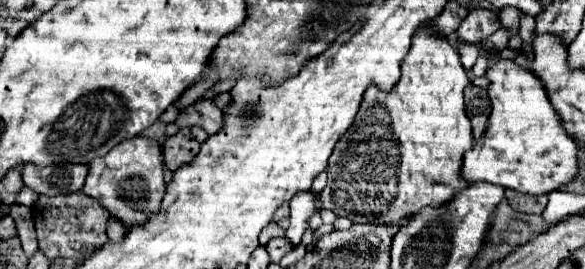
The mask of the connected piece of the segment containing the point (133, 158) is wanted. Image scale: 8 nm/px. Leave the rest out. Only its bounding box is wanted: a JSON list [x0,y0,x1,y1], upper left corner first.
[83,135,165,227]

